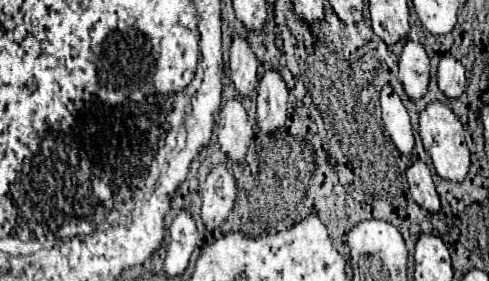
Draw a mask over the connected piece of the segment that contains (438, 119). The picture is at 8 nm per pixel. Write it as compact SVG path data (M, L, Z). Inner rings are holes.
M431 102L419 116L419 136L423 140L425 152L431 156L435 172L449 182L463 182L469 170L469 148L463 136L463 126L453 114L453 110L441 102Z

